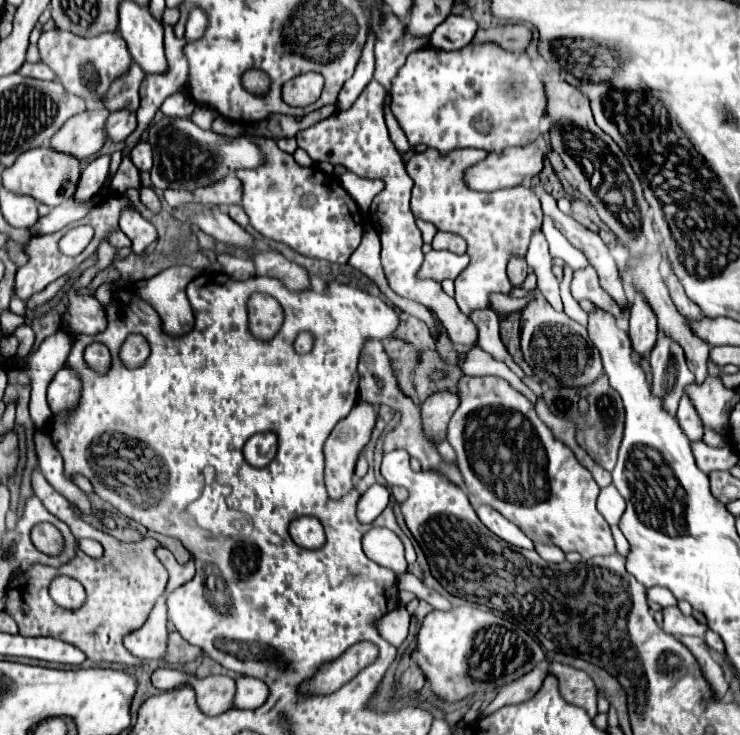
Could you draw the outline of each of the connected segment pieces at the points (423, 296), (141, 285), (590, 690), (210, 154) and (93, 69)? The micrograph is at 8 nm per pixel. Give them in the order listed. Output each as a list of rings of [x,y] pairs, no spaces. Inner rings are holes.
[[[372,80],[362,90],[362,96],[358,96],[358,100],[348,110],[334,112],[326,120],[298,132],[296,134],[298,148],[306,150],[314,162],[328,160],[330,164],[346,166],[346,170],[358,176],[378,178],[384,182],[384,190],[372,200],[370,212],[376,226],[380,228],[376,232],[382,240],[382,266],[390,282],[390,288],[404,298],[410,298],[428,306],[434,312],[434,316],[440,320],[444,332],[452,338],[452,342],[472,348],[476,346],[476,338],[478,338],[478,330],[472,324],[472,320],[458,310],[456,300],[442,290],[440,282],[418,278],[418,268],[422,266],[424,254],[422,254],[422,234],[410,210],[412,180],[404,168],[404,162],[398,150],[394,148],[388,136],[388,130],[384,124],[384,96],[386,96],[386,90],[382,88],[382,84]]]
[[[172,266],[148,280],[136,282],[136,292],[148,300],[162,318],[162,326],[172,336],[190,332],[194,326],[192,308],[184,306],[184,290],[200,274],[190,266]]]
[[[550,664],[550,672],[558,678],[559,691],[566,702],[584,708],[592,718],[598,714],[596,686],[586,672],[564,664]]]
[[[164,116],[160,120],[154,120],[146,130],[146,140],[150,142],[154,152],[154,166],[150,170],[152,184],[162,190],[166,188],[194,190],[198,186],[208,186],[234,170],[256,168],[264,162],[260,150],[248,136],[228,138],[212,130],[202,130],[188,118],[170,120]]]
[[[56,28],[50,32],[42,32],[42,36],[38,40],[38,50],[40,50],[42,62],[58,74],[60,84],[68,92],[84,98],[92,106],[102,104],[102,96],[108,90],[108,86],[120,74],[124,74],[132,62],[126,42],[122,40],[122,36],[118,32],[102,32],[94,38],[82,38],[74,32],[64,32],[64,30]]]

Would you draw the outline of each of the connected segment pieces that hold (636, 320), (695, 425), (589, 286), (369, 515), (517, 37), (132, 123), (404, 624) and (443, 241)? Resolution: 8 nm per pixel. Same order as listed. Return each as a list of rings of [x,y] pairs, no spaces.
[[[636,292],[630,304],[630,340],[636,356],[646,356],[656,344],[658,322],[654,310],[646,304],[646,298]]]
[[[682,396],[676,418],[678,418],[680,428],[684,430],[684,434],[690,438],[690,442],[700,442],[702,440],[702,422],[700,422],[698,414],[694,412],[694,406],[690,404],[688,396]]]
[[[592,266],[584,268],[584,270],[574,270],[574,280],[572,280],[572,296],[576,300],[590,300],[594,302],[598,308],[612,312],[614,316],[622,314],[622,308],[612,300],[612,296],[608,296],[608,292],[600,286],[598,274],[594,272]]]
[[[380,484],[370,486],[358,500],[358,510],[356,510],[358,522],[370,524],[388,506],[388,498],[390,498],[390,492],[384,486]]]
[[[514,24],[490,30],[480,28],[474,36],[474,44],[484,44],[484,42],[494,42],[500,48],[506,48],[508,52],[520,52],[530,42],[530,30],[526,26],[514,26]]]
[[[118,110],[118,112],[110,114],[108,124],[106,124],[106,134],[114,142],[122,142],[136,130],[136,126],[138,126],[136,112],[132,112],[132,110]]]
[[[398,605],[392,612],[386,614],[384,620],[380,620],[378,630],[382,638],[386,638],[392,646],[400,646],[406,640],[409,632],[411,615],[403,605]]]
[[[436,232],[432,248],[434,250],[450,250],[454,254],[466,254],[466,242],[462,240],[462,236],[452,234],[452,232]]]

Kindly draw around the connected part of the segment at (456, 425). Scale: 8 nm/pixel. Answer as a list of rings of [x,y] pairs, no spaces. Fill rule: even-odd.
[[[464,376],[458,382],[460,406],[450,418],[446,440],[456,452],[456,464],[462,472],[462,478],[470,492],[470,504],[474,508],[486,504],[494,506],[506,520],[516,524],[532,542],[554,544],[562,552],[578,552],[584,560],[594,556],[614,554],[614,540],[608,528],[608,522],[596,510],[598,484],[576,456],[558,442],[550,428],[536,416],[534,404],[506,380],[496,376]]]

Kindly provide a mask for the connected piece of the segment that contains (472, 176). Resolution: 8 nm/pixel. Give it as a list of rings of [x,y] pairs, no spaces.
[[[536,144],[492,152],[464,172],[464,184],[478,192],[518,186],[542,170],[542,158],[544,154]]]

